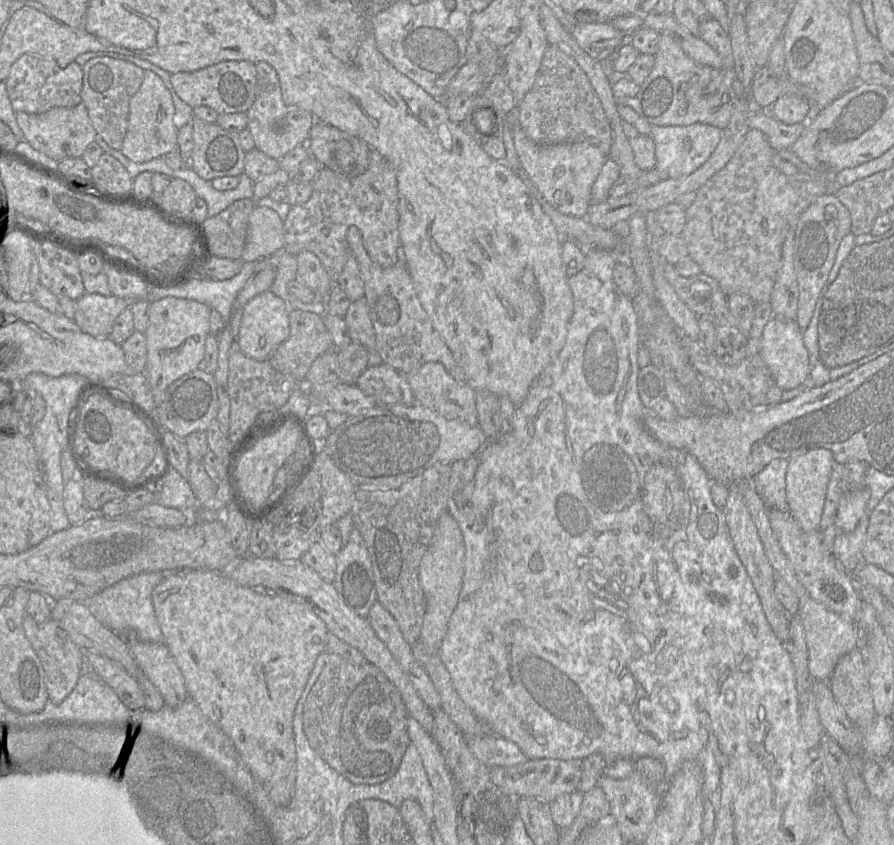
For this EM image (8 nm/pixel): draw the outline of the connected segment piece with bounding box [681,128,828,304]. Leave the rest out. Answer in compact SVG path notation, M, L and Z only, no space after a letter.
M749 129L726 166L696 191L696 199L685 211L686 222L681 234L689 257L700 266L702 273L718 282L726 296L744 293L756 304L771 301L781 266L782 245L790 227L796 226L800 215L814 200L828 193L828 179L797 181L780 173L773 165L774 153L760 130Z

